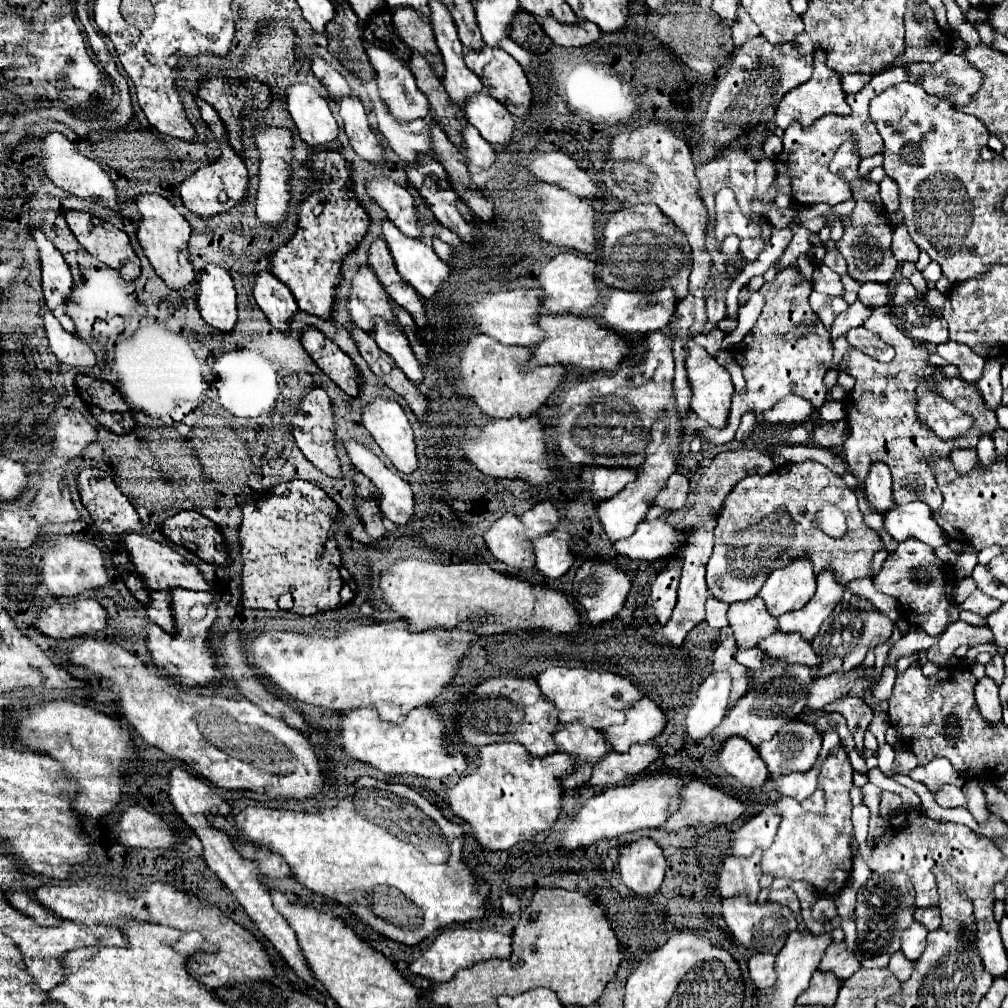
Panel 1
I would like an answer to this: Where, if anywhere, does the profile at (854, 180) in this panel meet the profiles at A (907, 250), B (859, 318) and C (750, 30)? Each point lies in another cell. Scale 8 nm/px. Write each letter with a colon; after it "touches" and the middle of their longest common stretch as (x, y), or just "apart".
A: touches (891, 250)
B: apart
C: apart

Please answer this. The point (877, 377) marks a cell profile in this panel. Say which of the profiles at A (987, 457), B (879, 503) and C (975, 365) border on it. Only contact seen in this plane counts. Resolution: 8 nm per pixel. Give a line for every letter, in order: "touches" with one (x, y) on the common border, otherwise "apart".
A: touches (980, 437)
B: touches (890, 475)
C: touches (965, 379)

